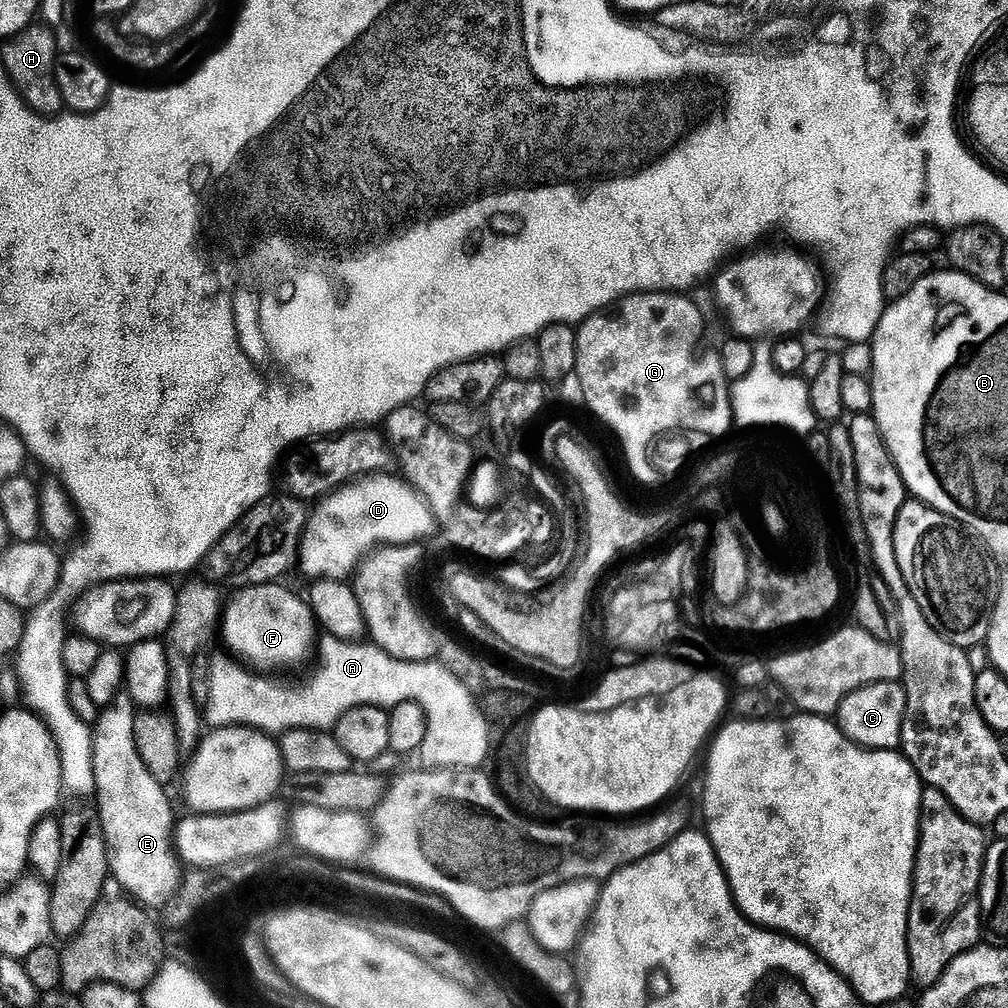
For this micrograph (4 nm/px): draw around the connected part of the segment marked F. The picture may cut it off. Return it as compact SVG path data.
M273 582L241 587L240 593L222 608L222 636L224 632L227 651L256 670L276 672L279 668L292 668L311 654L312 647L314 652L318 644L318 625L307 599L299 600L282 585Z

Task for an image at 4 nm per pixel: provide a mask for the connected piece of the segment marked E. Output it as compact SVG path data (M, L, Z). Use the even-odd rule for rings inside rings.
M121 694L116 700L101 711L100 717L92 728L92 761L94 762L95 807L101 828L104 831L104 842L108 848L108 867L111 879L117 880L125 888L127 895L135 903L145 909L163 909L177 897L182 881L182 861L174 843L174 819L172 820L172 804L168 801L165 785L154 782L150 770L142 762L138 754L138 746L134 742L134 722L138 708L127 695Z

